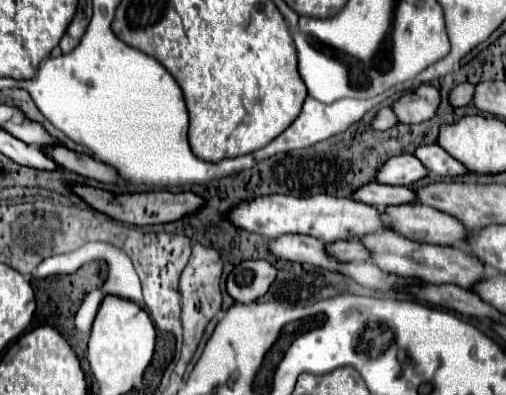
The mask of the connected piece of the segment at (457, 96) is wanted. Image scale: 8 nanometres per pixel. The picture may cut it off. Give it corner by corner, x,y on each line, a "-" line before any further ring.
458,84
450,92
450,104
456,104
456,106
468,106
472,98
474,98
474,84

